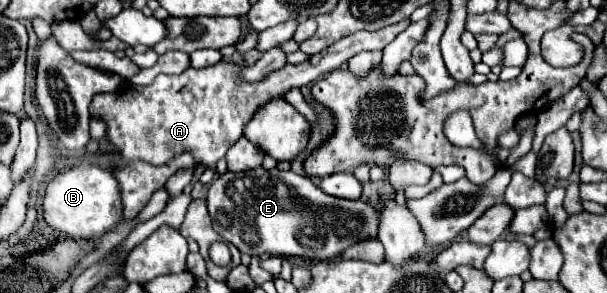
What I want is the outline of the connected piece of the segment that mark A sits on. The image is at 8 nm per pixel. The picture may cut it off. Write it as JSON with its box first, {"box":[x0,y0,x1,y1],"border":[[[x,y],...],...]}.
{"box":[90,19,410,167],"border":[[[402,19],[390,27],[378,31],[358,31],[342,41],[326,47],[322,53],[312,55],[306,63],[284,65],[268,77],[248,83],[242,79],[242,65],[232,61],[218,61],[204,69],[188,67],[180,75],[158,75],[148,87],[130,85],[128,81],[120,91],[98,93],[90,103],[90,117],[106,123],[106,139],[124,161],[142,159],[152,165],[170,163],[180,153],[192,153],[202,167],[214,167],[222,159],[230,145],[238,141],[246,121],[264,105],[270,97],[284,95],[292,87],[302,87],[316,81],[324,73],[338,69],[360,51],[384,49],[398,33],[410,25],[410,19]]]}

